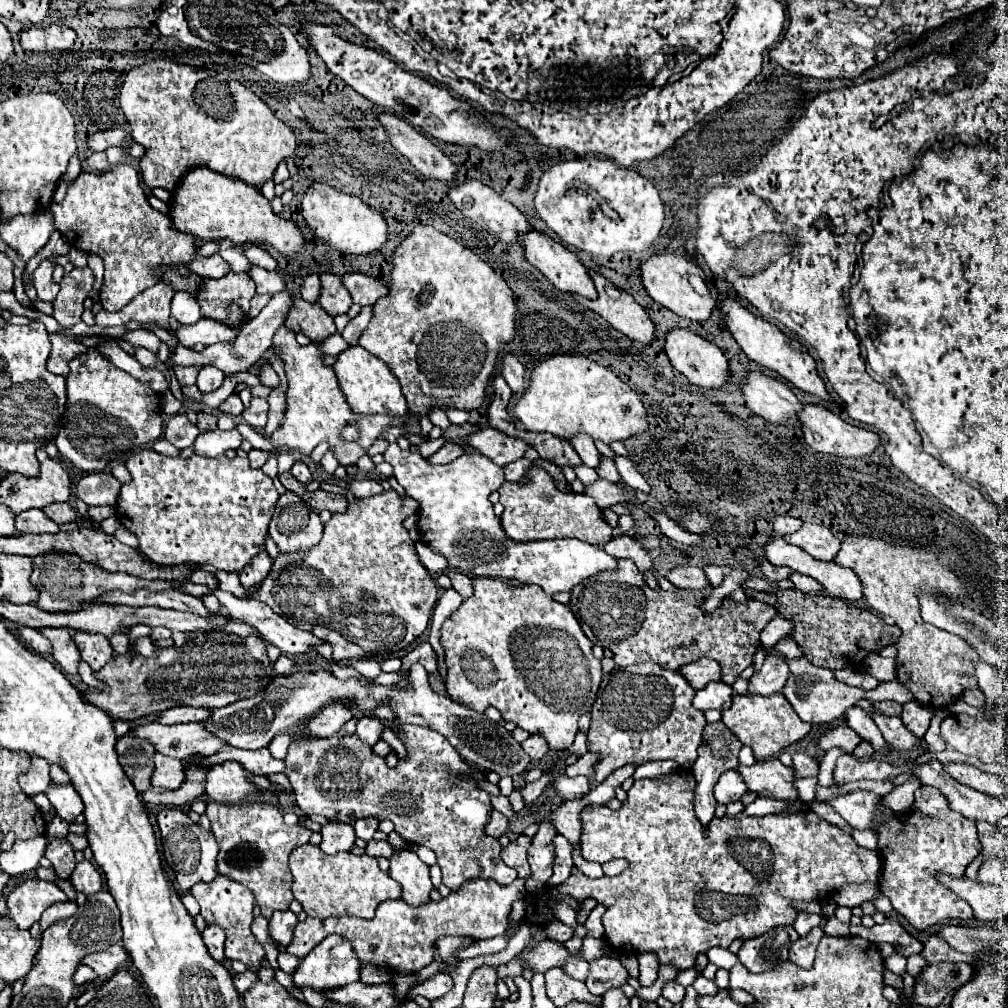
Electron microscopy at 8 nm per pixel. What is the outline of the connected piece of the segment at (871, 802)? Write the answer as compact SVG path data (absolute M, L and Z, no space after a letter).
M850 792L846 796L838 796L830 800L830 804L840 812L840 816L852 826L852 828L870 828L874 822L874 808L876 808L878 796L872 792Z

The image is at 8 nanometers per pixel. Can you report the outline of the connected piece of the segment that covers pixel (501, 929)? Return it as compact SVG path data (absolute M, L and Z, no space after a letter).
M470 878L462 884L460 890L450 892L446 898L442 898L442 902L410 906L404 900L386 900L378 906L376 918L372 920L354 916L326 920L306 918L294 928L294 936L286 946L286 952L296 958L304 958L326 936L340 934L352 944L352 950L362 964L384 966L396 974L414 974L434 960L434 942L440 936L472 936L480 940L504 934L508 928L508 914L512 910L512 902L522 898L524 894L524 878L516 878L512 884L506 886L490 878Z

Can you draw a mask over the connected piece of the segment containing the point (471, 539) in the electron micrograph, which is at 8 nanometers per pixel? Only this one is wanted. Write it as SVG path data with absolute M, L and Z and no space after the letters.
M390 444L384 452L384 460L392 464L394 478L404 486L406 494L420 504L420 538L446 556L452 568L458 568L464 574L518 578L540 586L548 596L552 596L556 592L570 592L576 584L594 574L618 570L618 560L614 556L576 538L522 544L508 540L500 526L500 518L494 514L492 502L488 500L490 492L502 486L504 472L484 454L462 454L454 462L432 466L420 456L420 452L402 450L398 444Z

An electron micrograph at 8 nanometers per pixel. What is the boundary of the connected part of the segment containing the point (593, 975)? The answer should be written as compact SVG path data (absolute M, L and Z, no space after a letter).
M600 956L590 964L586 986L594 996L602 996L610 988L620 988L628 982L628 970L618 958Z

